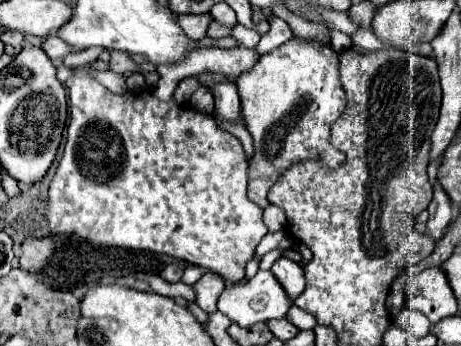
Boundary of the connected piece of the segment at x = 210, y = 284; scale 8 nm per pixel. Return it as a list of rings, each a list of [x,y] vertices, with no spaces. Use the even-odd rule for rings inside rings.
[[[205,274],[205,276],[195,284],[199,308],[205,310],[207,314],[217,312],[217,306],[215,306],[215,304],[217,304],[217,296],[219,296],[219,292],[221,292],[223,286],[225,286],[225,282],[223,282],[219,276],[215,276],[215,274]]]

